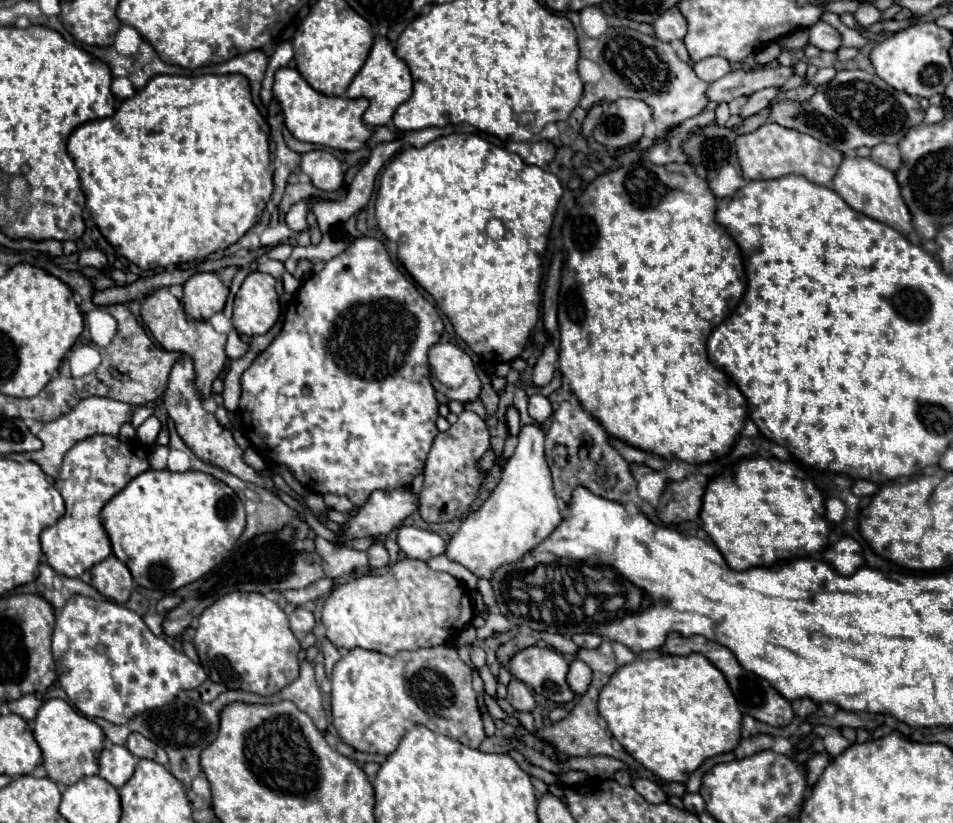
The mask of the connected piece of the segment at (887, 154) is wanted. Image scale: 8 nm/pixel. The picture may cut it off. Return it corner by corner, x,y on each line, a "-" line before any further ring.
878,144
872,148
872,160
892,172
896,172
902,164
900,160
900,150
894,144

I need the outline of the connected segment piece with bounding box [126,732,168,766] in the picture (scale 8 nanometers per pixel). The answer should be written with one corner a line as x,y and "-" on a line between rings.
136,732
128,736
126,746
128,746
128,750
130,750
134,756
138,756
138,758
150,758
150,760
154,760
154,762
158,762
158,764
168,766
168,756
166,756
166,752
164,752
158,744
154,744
152,740
148,740
148,738
144,738
144,736
136,734

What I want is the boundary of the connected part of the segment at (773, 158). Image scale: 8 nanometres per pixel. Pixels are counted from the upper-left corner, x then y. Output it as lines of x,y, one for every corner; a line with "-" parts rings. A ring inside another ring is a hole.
764,124
752,134
744,134
736,138
736,152
738,152
738,162
742,168
742,176
746,180
768,180
768,178
780,178
786,174
798,174
808,178
814,184
826,186
834,174
836,168
842,162
842,154
820,140
800,134
790,128
782,128
778,124

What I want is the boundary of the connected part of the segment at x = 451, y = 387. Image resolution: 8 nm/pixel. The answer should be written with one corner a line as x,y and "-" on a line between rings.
438,342
430,348
430,372
434,390
442,392
448,400
472,402
480,394
480,378
472,358
456,344

